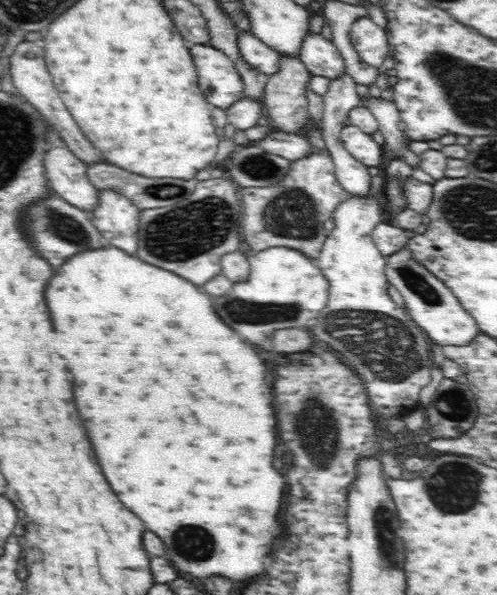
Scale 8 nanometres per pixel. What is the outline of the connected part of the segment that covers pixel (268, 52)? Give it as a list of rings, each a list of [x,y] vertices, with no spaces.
[[[238,32],[237,46],[241,56],[253,68],[266,75],[275,74],[279,70],[279,53],[275,52],[270,46],[261,42],[259,38],[250,32]]]

